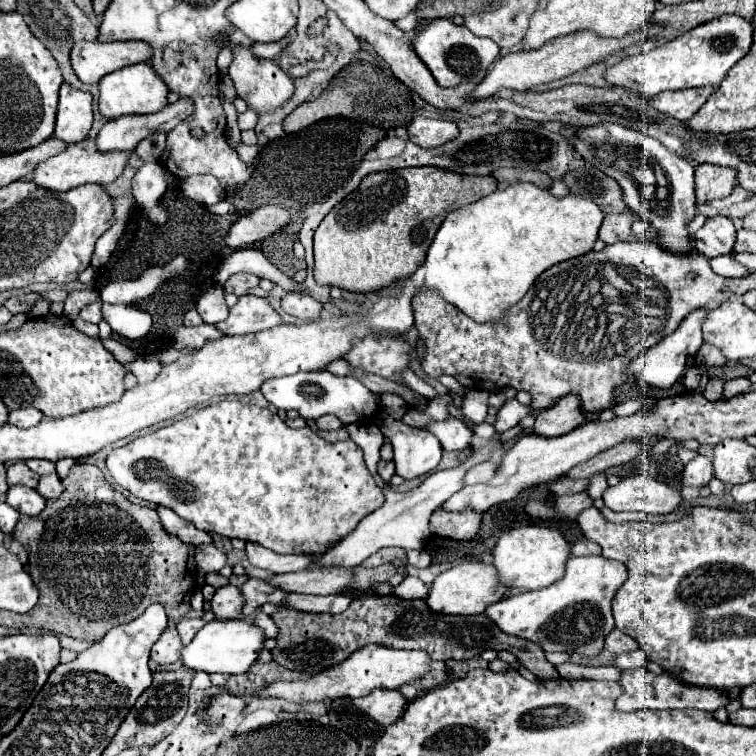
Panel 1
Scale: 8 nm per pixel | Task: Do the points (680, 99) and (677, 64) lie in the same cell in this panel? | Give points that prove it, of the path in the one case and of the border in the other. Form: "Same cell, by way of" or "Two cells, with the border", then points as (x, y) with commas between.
Two cells, with the border (650, 99), (653, 99), (655, 96), (658, 96), (661, 92), (682, 89), (697, 89), (700, 87), (717, 85)

